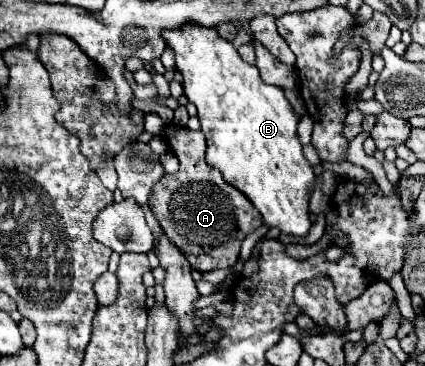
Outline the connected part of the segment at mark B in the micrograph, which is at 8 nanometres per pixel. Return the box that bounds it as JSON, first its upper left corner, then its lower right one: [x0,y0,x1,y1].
[165,25,315,237]

